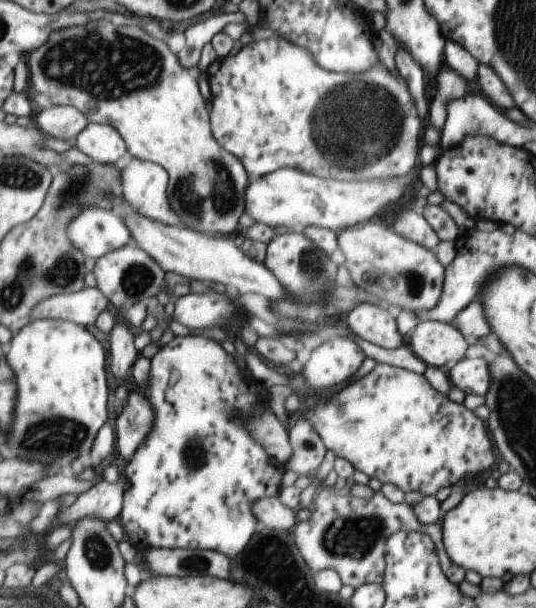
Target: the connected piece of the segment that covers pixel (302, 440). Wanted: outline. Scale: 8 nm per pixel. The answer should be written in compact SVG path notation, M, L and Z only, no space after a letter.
M302 415L287 436L292 447L292 457L282 466L284 471L294 471L299 477L314 473L324 461L327 447L312 423Z

